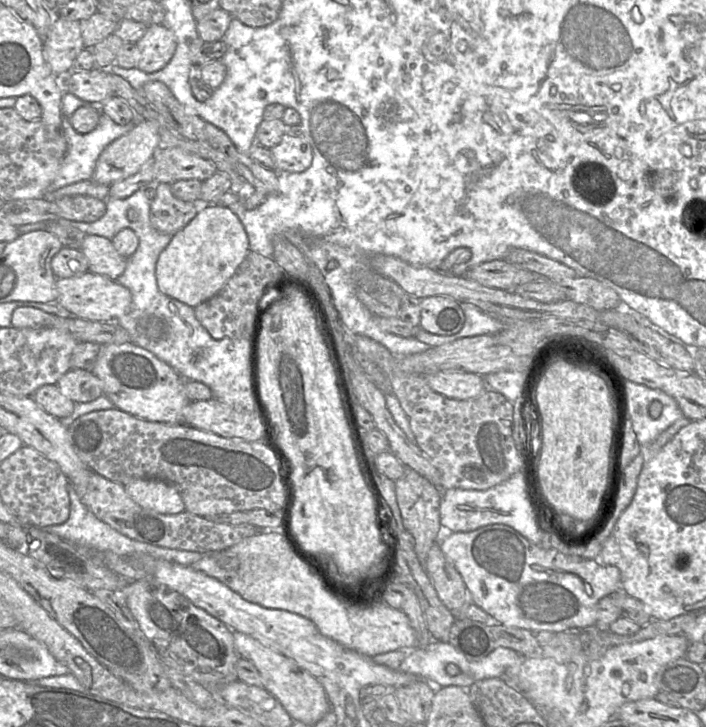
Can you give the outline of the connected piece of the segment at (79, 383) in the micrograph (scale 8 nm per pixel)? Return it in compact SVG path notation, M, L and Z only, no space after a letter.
M72 369L56 383L59 391L74 403L88 403L104 396L101 381L87 369Z

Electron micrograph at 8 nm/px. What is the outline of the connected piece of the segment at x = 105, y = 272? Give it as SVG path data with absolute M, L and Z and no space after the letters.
M86 234L80 251L87 258L91 273L116 280L126 268L127 258L119 255L107 238Z

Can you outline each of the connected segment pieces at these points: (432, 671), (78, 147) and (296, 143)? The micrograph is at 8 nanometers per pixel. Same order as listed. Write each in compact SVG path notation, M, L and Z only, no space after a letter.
M433 640L426 647L414 649L398 649L371 657L376 664L399 669L402 672L414 674L425 679L435 687L459 686L467 689L473 683L483 679L503 678L506 670L522 663L522 655L510 648L498 647L488 656L473 661L466 657L449 642Z
M65 93L61 99L61 112L62 112L62 133L67 142L67 151L62 160L60 168L51 183L49 190L57 190L64 186L68 186L80 181L91 180L98 157L102 151L115 139L126 134L130 131L136 122L130 122L126 125L119 125L115 123L106 114L101 114L97 126L88 133L79 133L70 124L68 116L72 114L76 109L83 106L95 105L81 100L70 93Z
M284 134L279 144L271 148L279 173L301 173L313 160L312 147L303 136Z

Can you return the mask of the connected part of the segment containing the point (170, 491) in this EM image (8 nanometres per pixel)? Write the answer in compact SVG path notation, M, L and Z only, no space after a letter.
M135 479L124 485L129 497L139 506L160 514L179 514L185 511L177 490L158 479Z

